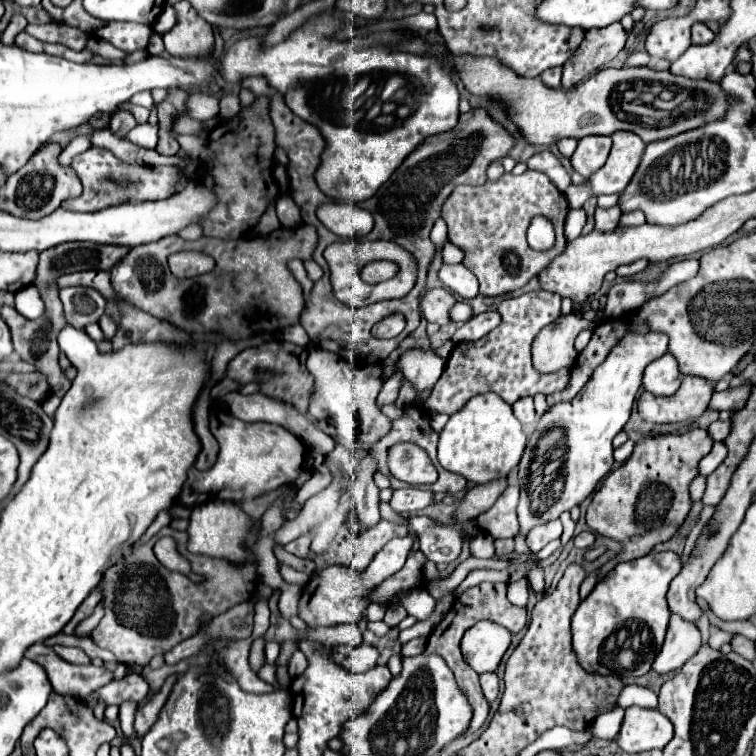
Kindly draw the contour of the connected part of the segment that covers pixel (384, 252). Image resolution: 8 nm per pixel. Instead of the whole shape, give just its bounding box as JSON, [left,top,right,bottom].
[324,239,418,308]

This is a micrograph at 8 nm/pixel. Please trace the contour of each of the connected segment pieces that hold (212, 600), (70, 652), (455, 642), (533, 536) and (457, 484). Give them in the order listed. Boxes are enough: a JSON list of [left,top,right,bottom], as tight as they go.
[[92,526,256,666],[54,645,90,664],[424,582,526,734],[526,519,563,552],[420,464,466,494]]

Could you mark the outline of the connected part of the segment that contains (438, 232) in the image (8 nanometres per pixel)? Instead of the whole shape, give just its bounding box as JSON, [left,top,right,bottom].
[430,218,448,248]

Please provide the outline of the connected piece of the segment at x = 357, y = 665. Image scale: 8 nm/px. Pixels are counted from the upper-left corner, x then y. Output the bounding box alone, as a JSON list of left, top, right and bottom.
[332,644,380,672]

